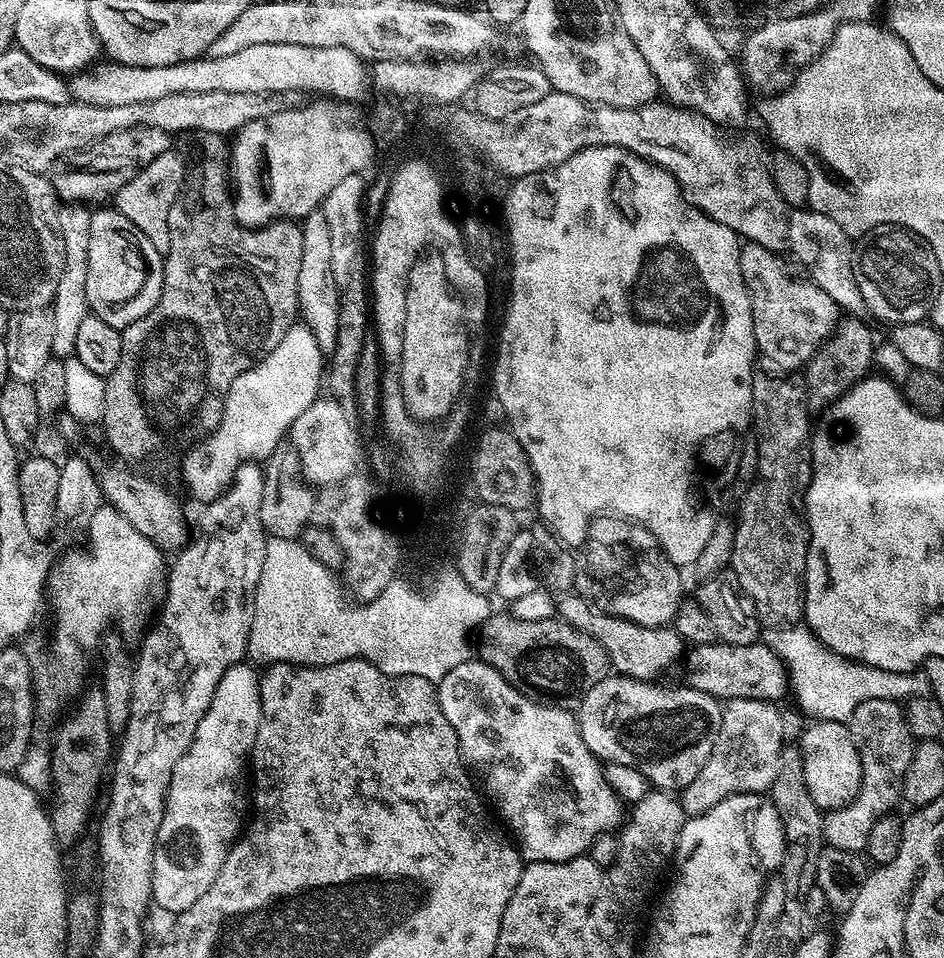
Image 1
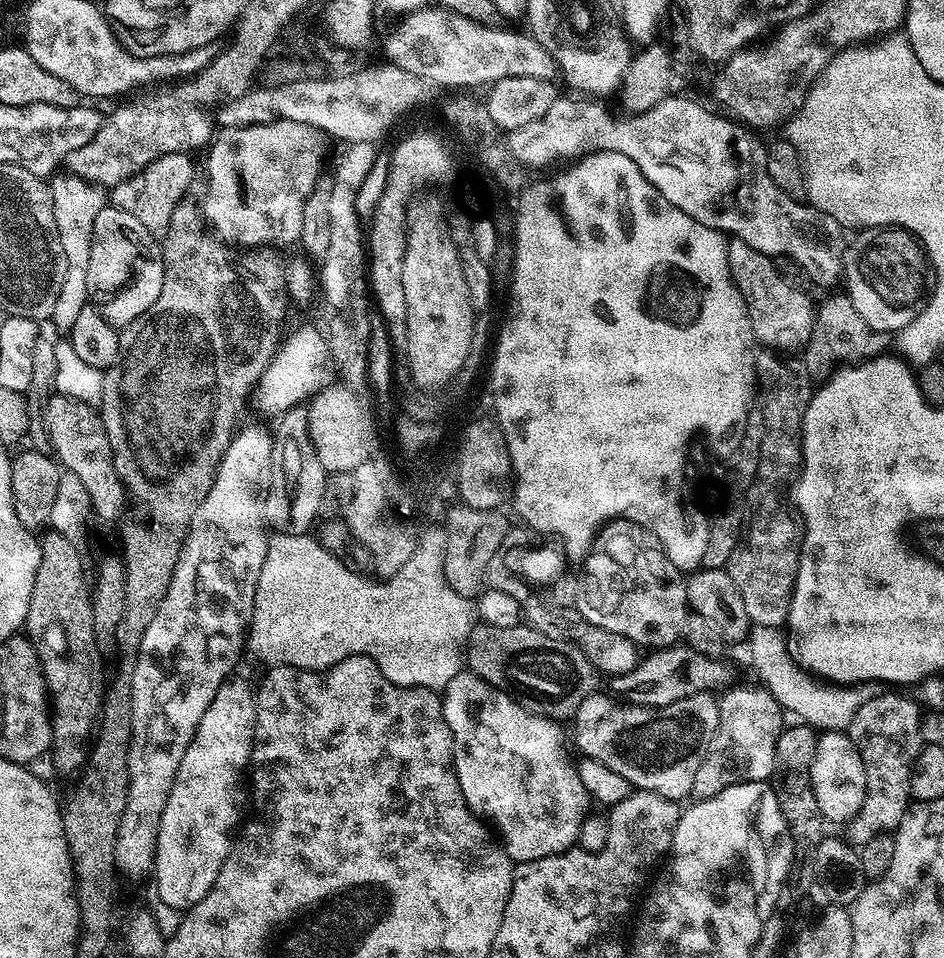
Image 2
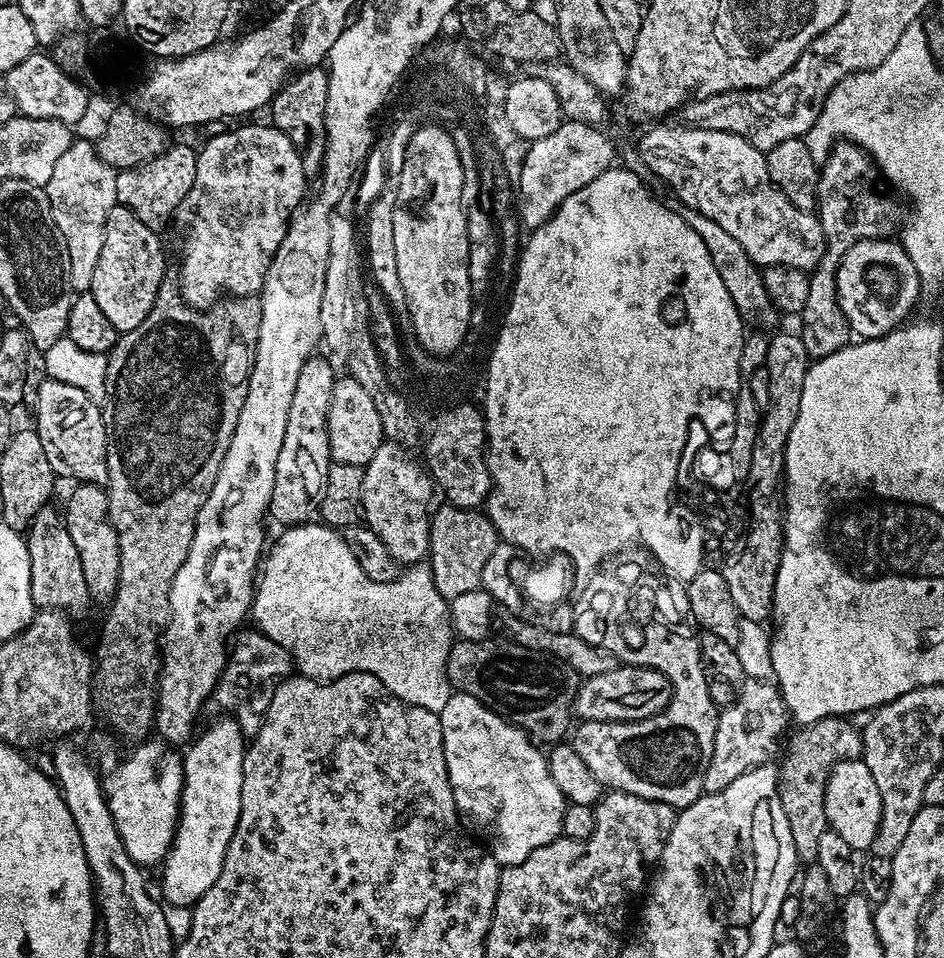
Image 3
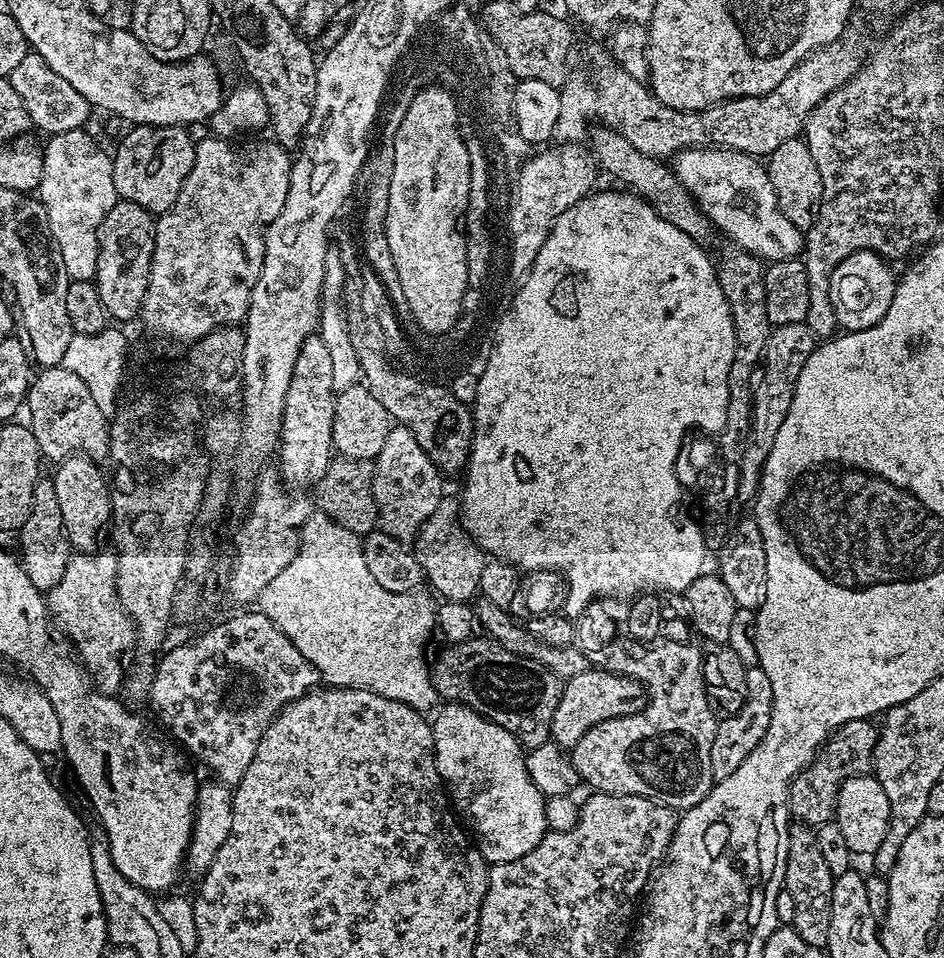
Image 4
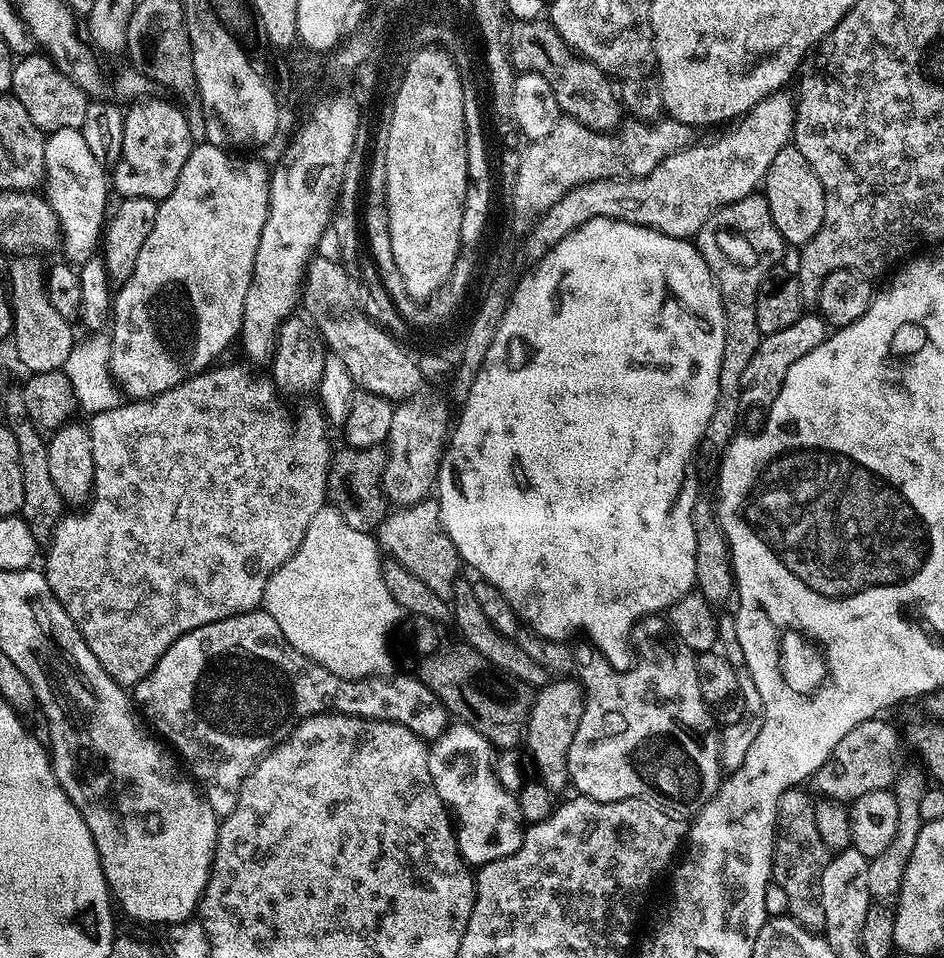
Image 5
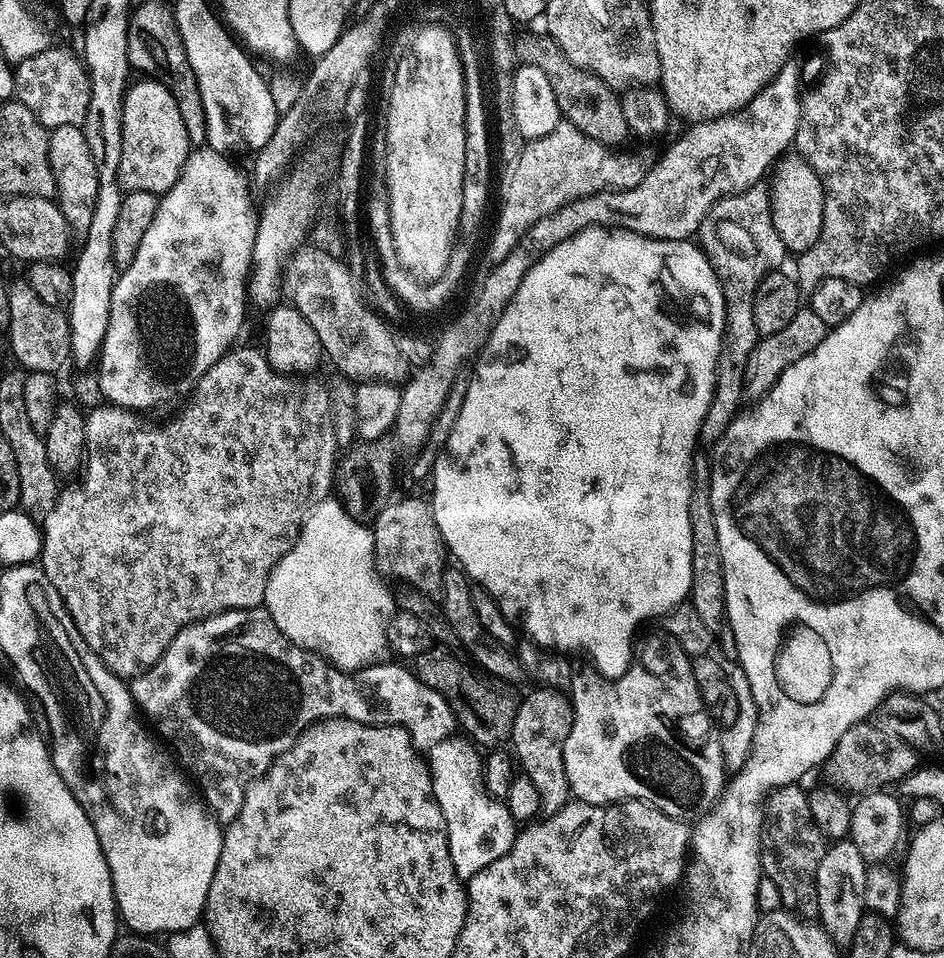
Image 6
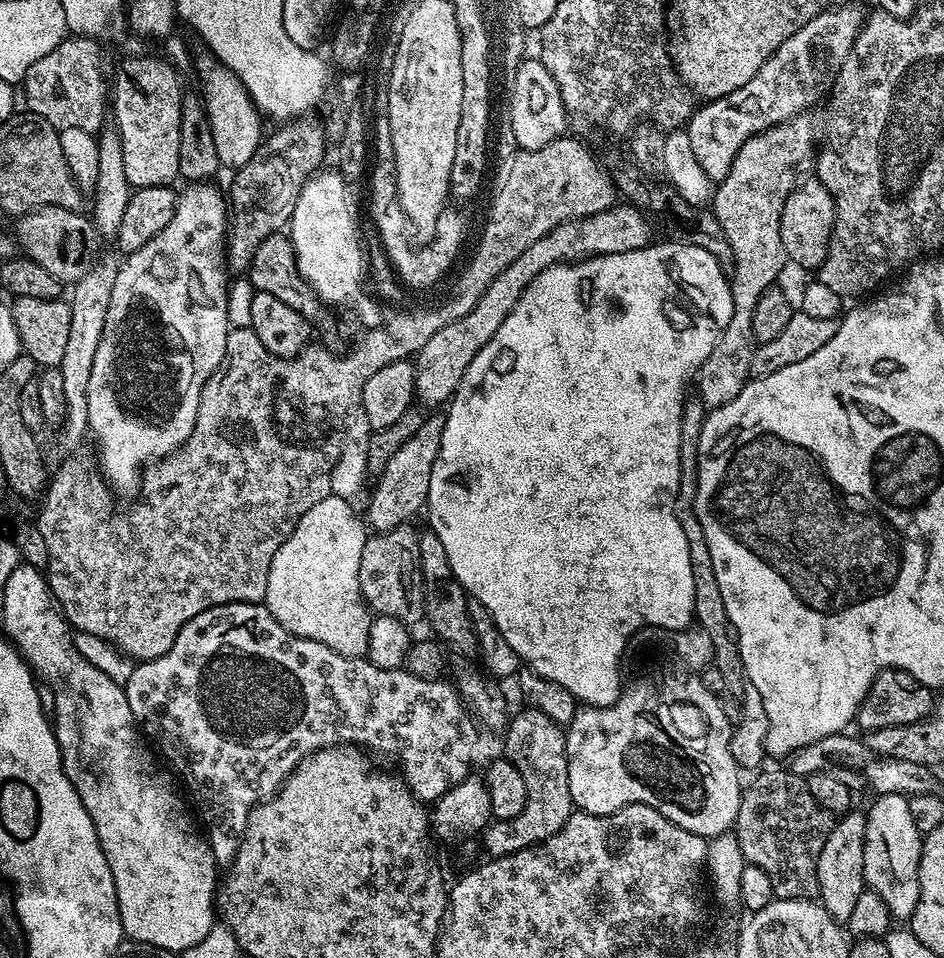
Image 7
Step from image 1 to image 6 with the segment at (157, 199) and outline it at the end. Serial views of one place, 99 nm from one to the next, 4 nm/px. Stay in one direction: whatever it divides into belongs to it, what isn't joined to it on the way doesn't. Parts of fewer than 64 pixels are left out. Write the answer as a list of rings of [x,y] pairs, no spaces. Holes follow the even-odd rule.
[[[140,78],[140,81],[129,83],[124,93],[122,106],[122,162],[118,164],[120,186],[125,192],[146,190],[150,194],[161,197],[178,182],[178,174],[182,174],[182,166],[188,160],[190,145],[186,138],[186,125],[178,114],[178,102],[174,102],[174,94],[161,80]]]

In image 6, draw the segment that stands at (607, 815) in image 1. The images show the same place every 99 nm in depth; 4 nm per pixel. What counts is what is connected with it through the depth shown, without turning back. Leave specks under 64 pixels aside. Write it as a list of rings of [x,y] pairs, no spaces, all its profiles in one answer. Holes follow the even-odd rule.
[[[463,739],[444,741],[431,749],[430,775],[432,793],[442,810],[450,858],[457,876],[467,882],[474,874],[478,874],[478,870],[490,866],[490,862],[502,858],[502,854],[512,849],[518,835],[518,824],[512,819],[503,799],[493,798],[486,793],[483,786],[484,760],[476,753],[477,745],[471,739]]]

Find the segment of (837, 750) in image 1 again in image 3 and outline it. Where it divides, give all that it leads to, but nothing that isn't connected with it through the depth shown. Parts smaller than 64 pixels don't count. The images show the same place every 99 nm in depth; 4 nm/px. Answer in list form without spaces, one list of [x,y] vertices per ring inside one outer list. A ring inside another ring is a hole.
[[[845,758],[839,760],[832,768],[830,778],[826,782],[826,818],[828,819],[829,829],[837,832],[857,854],[871,849],[882,818],[882,794],[878,794],[874,774],[870,774],[870,766],[866,766],[864,759],[851,760],[851,758]]]

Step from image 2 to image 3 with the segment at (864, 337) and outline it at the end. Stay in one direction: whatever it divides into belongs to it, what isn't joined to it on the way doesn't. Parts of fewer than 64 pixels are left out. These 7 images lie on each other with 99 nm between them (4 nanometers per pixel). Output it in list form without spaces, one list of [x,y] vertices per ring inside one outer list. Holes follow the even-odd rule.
[[[836,143],[819,165],[819,169],[820,181],[816,191],[816,203],[822,234],[828,245],[824,257],[809,275],[810,298],[806,298],[806,306],[798,314],[801,324],[798,334],[812,360],[821,360],[823,356],[842,350],[854,336],[836,297],[836,271],[846,250],[850,250],[850,246],[854,246],[860,240],[895,237],[906,220],[905,205],[903,203],[900,205],[891,196],[893,195],[891,191],[880,192],[879,184],[882,184],[880,169],[872,161],[872,157],[857,144]]]

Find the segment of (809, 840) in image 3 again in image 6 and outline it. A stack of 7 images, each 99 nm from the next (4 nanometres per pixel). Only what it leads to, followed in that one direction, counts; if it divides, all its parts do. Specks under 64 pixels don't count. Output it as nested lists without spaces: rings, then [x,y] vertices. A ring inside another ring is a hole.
[[[855,724],[850,726],[850,730],[846,730],[846,734],[842,734],[842,738],[838,738],[838,746],[834,746],[832,755],[826,761],[827,783],[831,787],[848,794],[867,794],[884,790],[909,776],[921,763],[920,756],[916,753],[919,751],[913,745],[897,743],[883,727],[873,724]]]

